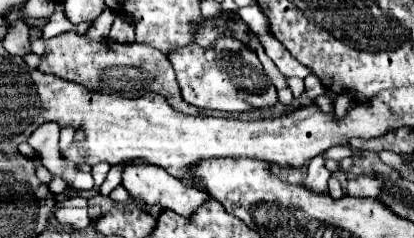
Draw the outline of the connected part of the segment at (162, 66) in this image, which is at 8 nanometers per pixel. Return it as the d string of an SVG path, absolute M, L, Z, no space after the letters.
M74 31L60 33L44 43L46 53L38 65L38 69L44 73L52 73L56 77L74 81L78 85L84 85L88 91L98 93L118 93L122 97L142 97L144 93L160 93L166 97L172 109L178 109L180 113L186 115L198 113L198 109L194 109L182 99L168 57L162 57L162 53L154 47L142 43L130 43L130 45L118 45L118 49L112 51L108 43L88 41L84 35L78 35Z

